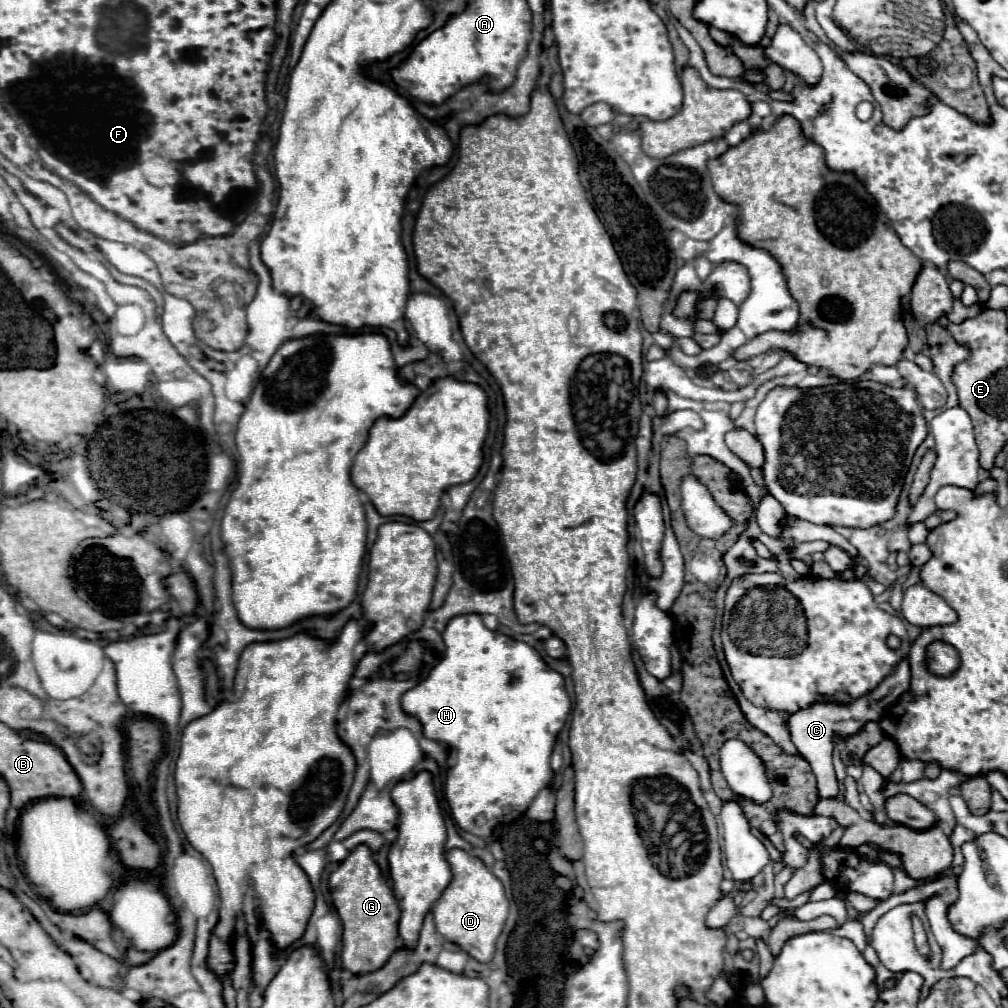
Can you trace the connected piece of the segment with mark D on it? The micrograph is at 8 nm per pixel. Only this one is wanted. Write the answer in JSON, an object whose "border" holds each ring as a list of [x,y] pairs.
{"border":[[[460,848],[448,850],[446,858],[452,866],[454,878],[431,908],[436,930],[442,934],[442,938],[458,944],[478,962],[490,962],[494,956],[496,940],[508,916],[508,898],[504,894],[504,886],[480,858]]]}

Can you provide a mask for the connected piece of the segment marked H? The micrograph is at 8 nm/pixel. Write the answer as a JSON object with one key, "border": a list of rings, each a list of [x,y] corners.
{"border":[[[466,614],[466,616],[456,616],[448,622],[446,630],[442,632],[442,640],[446,644],[446,650],[444,650],[444,658],[432,668],[432,672],[428,674],[426,680],[422,680],[418,686],[414,686],[412,690],[408,690],[404,696],[402,696],[402,706],[408,714],[414,714],[422,726],[424,726],[424,734],[432,740],[438,740],[438,742],[444,742],[448,744],[450,748],[454,748],[458,752],[456,756],[456,764],[448,770],[448,780],[446,780],[446,798],[448,798],[448,804],[450,804],[450,810],[452,810],[452,816],[456,818],[458,826],[474,836],[480,836],[480,838],[490,838],[492,836],[492,830],[498,826],[498,824],[506,824],[506,822],[512,822],[516,820],[518,816],[522,816],[526,812],[526,808],[532,804],[532,800],[536,798],[536,794],[552,782],[554,774],[552,774],[552,768],[550,768],[550,756],[554,752],[554,746],[556,746],[556,740],[566,724],[566,718],[570,714],[570,698],[568,698],[568,692],[566,692],[566,686],[564,686],[564,678],[562,674],[550,670],[546,666],[546,662],[540,658],[540,654],[524,644],[524,642],[518,642],[510,636],[504,636],[504,634],[498,634],[498,632],[492,632],[484,626],[482,622],[482,616],[480,614]]]}

